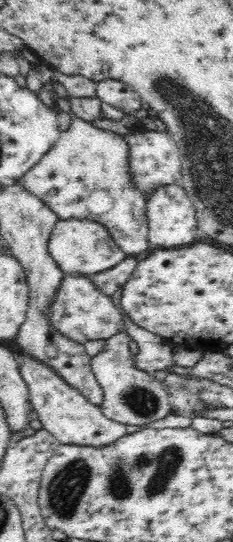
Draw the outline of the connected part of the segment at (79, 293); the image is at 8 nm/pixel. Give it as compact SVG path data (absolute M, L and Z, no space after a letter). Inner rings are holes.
M82 273L65 275L57 289L48 320L64 336L81 345L89 340L106 340L125 331L126 318L109 295L104 295Z

